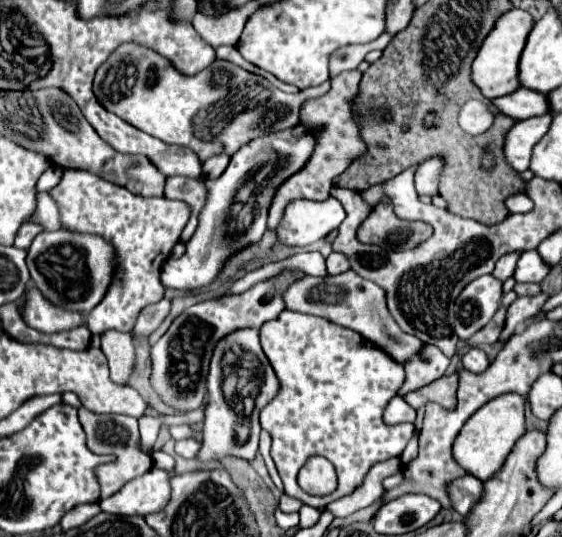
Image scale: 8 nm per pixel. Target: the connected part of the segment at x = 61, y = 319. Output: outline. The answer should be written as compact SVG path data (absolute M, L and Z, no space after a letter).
M37 288L29 290L23 298L23 320L39 332L61 332L85 326L85 316L51 304Z

